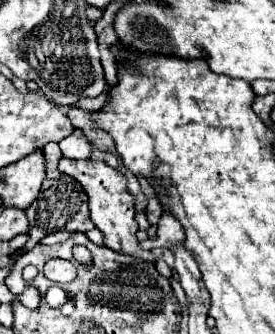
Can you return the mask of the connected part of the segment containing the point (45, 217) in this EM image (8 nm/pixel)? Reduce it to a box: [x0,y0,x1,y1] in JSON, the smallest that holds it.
[23,175,95,251]

